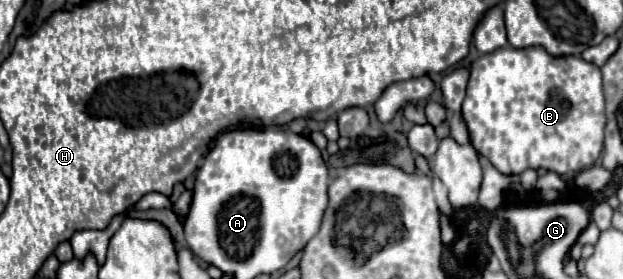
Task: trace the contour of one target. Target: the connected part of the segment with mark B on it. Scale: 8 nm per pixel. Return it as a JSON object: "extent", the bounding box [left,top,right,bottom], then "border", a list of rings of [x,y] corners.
{"extent":[462,46,606,176],"border":[[[504,46],[472,62],[466,98],[462,102],[462,118],[470,134],[470,144],[480,156],[488,158],[498,172],[522,174],[526,168],[546,168],[574,176],[590,168],[602,152],[606,116],[600,68],[580,56],[552,56],[540,46],[520,50]]]}

